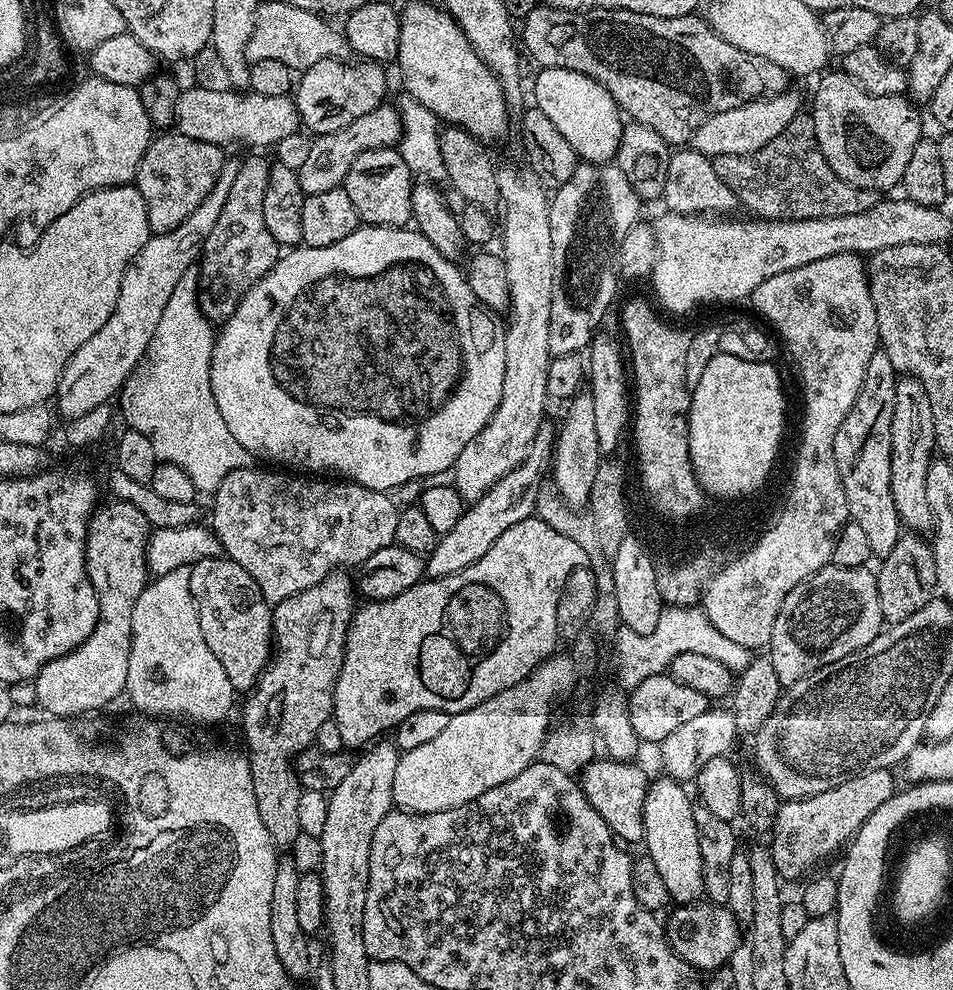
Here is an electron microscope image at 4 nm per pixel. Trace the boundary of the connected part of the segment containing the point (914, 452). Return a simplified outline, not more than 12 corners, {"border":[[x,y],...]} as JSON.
{"border":[[901,375],[890,422],[890,490],[905,529],[933,527],[926,476],[930,398]]}

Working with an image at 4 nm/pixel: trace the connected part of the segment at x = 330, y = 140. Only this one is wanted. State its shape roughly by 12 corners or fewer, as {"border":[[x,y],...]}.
{"border":[[385,102],[316,136],[296,177],[305,196],[343,185],[366,150],[396,148],[399,111]]}

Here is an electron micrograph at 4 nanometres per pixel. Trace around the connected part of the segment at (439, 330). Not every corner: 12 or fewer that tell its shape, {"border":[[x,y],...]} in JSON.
{"border":[[424,235],[296,246],[215,333],[250,454],[453,467],[504,338]]}

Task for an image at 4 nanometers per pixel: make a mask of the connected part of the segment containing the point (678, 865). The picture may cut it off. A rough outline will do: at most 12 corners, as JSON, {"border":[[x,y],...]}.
{"border":[[661,775],[644,803],[646,855],[677,905],[704,896],[693,797]]}

